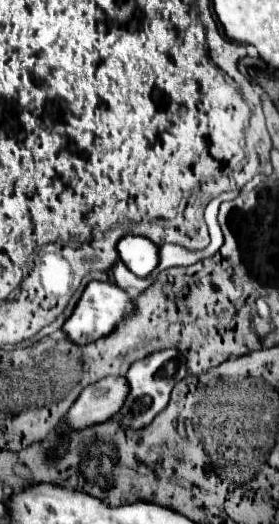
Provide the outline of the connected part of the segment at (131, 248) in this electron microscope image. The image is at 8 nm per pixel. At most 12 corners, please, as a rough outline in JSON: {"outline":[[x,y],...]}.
{"outline":[[125,236],[117,250],[141,278],[159,264],[159,246],[145,236]]}

